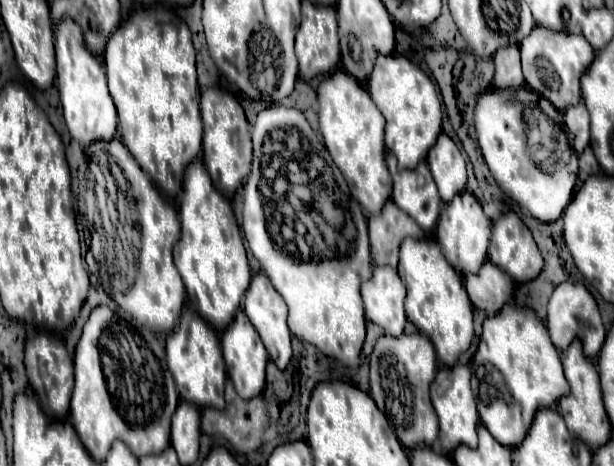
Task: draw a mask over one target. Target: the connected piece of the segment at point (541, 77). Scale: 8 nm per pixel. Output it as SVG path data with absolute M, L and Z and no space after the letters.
M534 27L532 33L520 43L520 55L522 73L528 87L548 99L558 111L566 111L580 101L580 77L588 71L594 59L592 45L582 35L560 35L560 31Z

